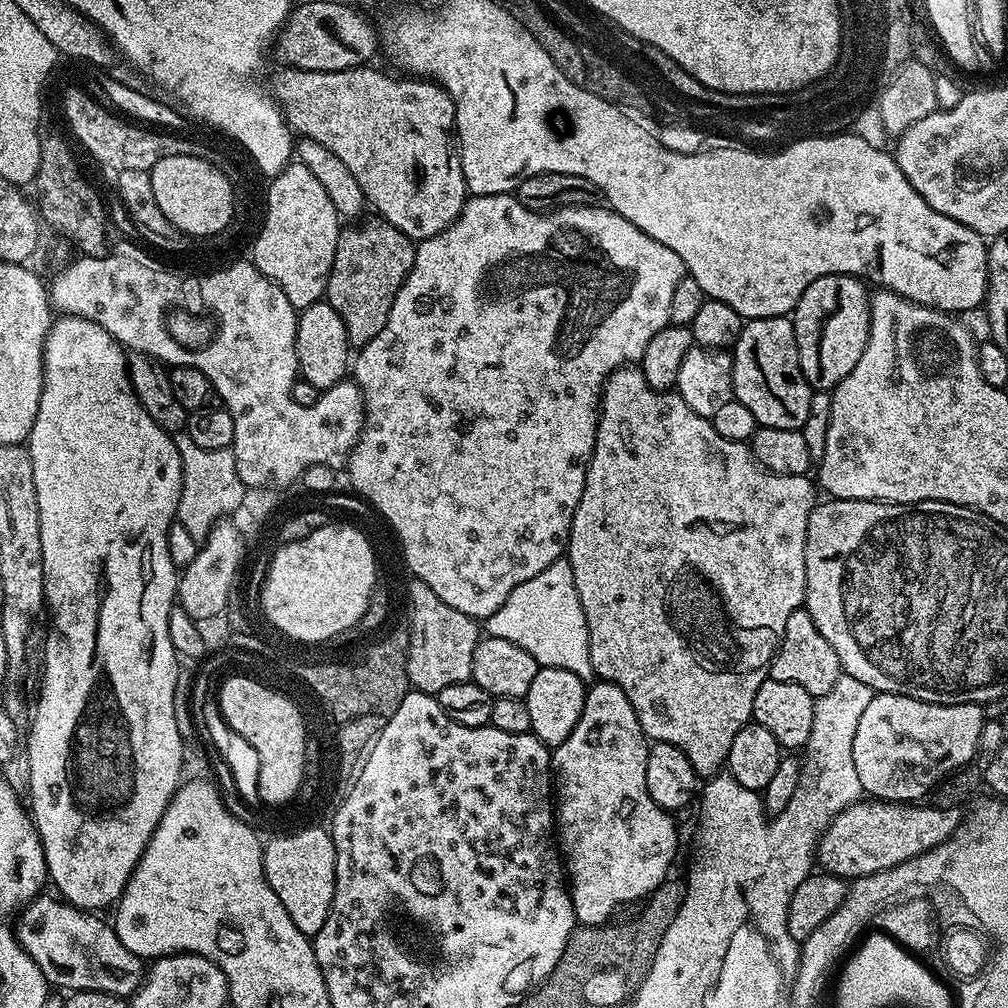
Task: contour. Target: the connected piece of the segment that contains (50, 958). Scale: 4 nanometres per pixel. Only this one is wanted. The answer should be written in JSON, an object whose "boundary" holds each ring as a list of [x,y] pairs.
{"boundary":[[[41,894],[25,904],[14,927],[16,939],[34,958],[49,985],[64,992],[102,992],[125,998],[135,995],[146,975],[143,959],[123,946],[115,929],[98,917],[101,915],[48,895]]]}

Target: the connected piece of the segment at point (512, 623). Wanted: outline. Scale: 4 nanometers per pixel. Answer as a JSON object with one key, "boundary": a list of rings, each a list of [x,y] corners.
{"boundary":[[[566,558],[554,561],[542,574],[534,574],[534,578],[514,586],[506,602],[488,617],[486,632],[494,638],[506,638],[514,646],[522,646],[542,668],[570,670],[585,682],[593,679],[586,614],[578,598],[578,586],[574,586],[574,570]]]}

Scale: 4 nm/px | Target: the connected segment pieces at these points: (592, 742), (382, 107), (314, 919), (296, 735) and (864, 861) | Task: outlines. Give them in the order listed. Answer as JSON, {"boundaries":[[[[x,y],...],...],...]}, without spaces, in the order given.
{"boundaries":[[[[585,695],[582,706],[582,718],[578,718],[578,726],[570,730],[570,738],[562,742],[552,752],[552,766],[555,772],[554,788],[554,828],[558,833],[558,848],[562,853],[562,863],[566,869],[566,880],[570,885],[572,894],[572,909],[576,915],[577,925],[580,926],[603,926],[613,919],[612,911],[620,908],[623,904],[628,904],[631,900],[643,901],[652,895],[655,888],[661,887],[665,883],[664,875],[668,872],[668,867],[672,864],[672,859],[676,856],[676,843],[680,836],[676,833],[676,824],[672,821],[673,813],[660,807],[650,798],[650,790],[646,790],[646,758],[648,757],[649,741],[646,739],[642,726],[630,706],[630,702],[624,696],[617,695],[616,700],[611,700],[608,696]]],[[[365,66],[350,70],[334,70],[333,72],[301,72],[298,68],[285,67],[284,72],[278,73],[273,78],[270,95],[280,105],[280,111],[284,113],[293,133],[314,142],[322,142],[322,146],[326,146],[326,150],[331,150],[346,165],[346,170],[350,170],[350,174],[354,174],[358,186],[362,186],[365,201],[371,207],[373,204],[380,211],[377,212],[379,219],[398,230],[402,230],[402,234],[406,234],[413,242],[434,238],[434,234],[442,234],[460,217],[462,206],[470,195],[460,165],[460,150],[456,138],[456,103],[452,101],[448,91],[435,82],[429,82],[424,78],[394,80],[388,77],[386,73],[379,72],[378,69],[372,67]]],[[[304,826],[300,830],[289,836],[272,836],[275,843],[264,853],[264,877],[270,882],[270,890],[278,894],[282,906],[286,906],[286,914],[290,914],[294,926],[298,926],[302,934],[314,938],[332,909],[336,889],[336,851],[327,827]]],[[[229,675],[223,684],[218,688],[221,714],[234,731],[254,746],[254,751],[258,754],[259,803],[283,806],[296,790],[300,775],[300,756],[304,756],[304,736],[300,736],[300,720],[296,720],[296,712],[292,712],[292,704],[288,704],[288,700],[280,700],[280,696],[272,696],[272,692],[256,688],[256,684],[249,680],[233,680]]],[[[864,798],[842,810],[830,822],[828,829],[820,834],[818,845],[818,864],[831,876],[842,876],[845,881],[857,880],[859,876],[875,876],[878,872],[885,872],[902,862],[912,860],[931,848],[937,848],[951,840],[962,823],[960,808],[938,808],[924,802],[897,802],[894,800],[878,800]]]]}

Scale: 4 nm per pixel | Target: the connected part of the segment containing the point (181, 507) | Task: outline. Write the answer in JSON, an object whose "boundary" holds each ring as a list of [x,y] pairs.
{"boundary":[[[187,431],[175,433],[176,449],[182,462],[182,494],[176,511],[178,522],[186,526],[190,538],[198,542],[208,539],[215,524],[231,517],[242,502],[246,485],[238,476],[236,453],[231,448],[202,450],[188,437]]]}

